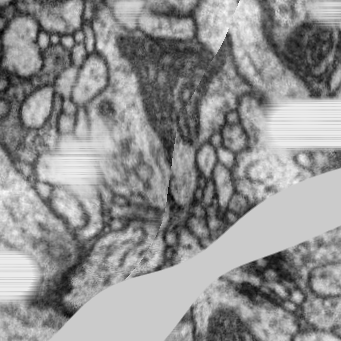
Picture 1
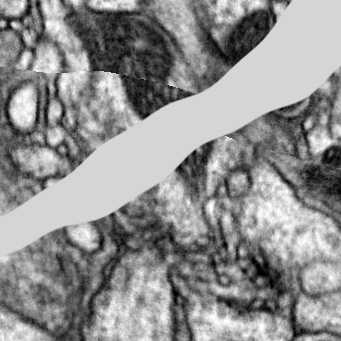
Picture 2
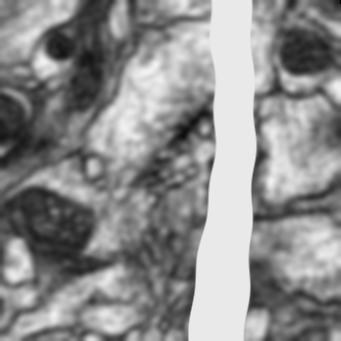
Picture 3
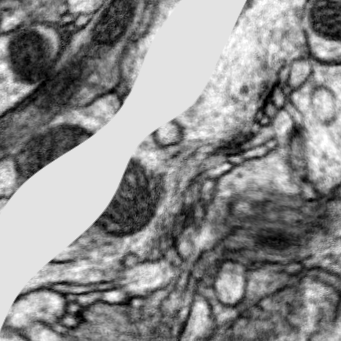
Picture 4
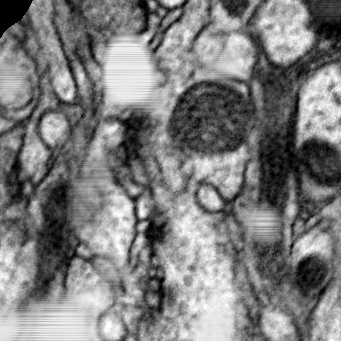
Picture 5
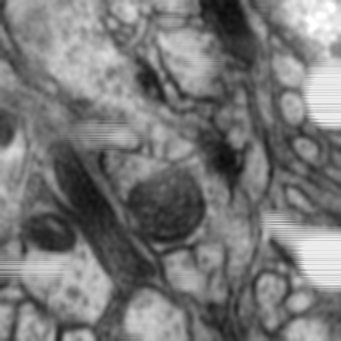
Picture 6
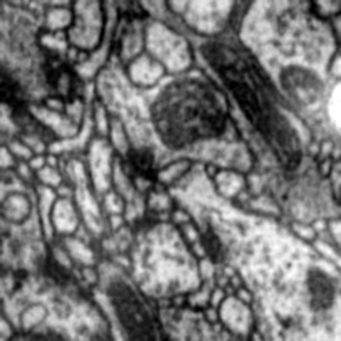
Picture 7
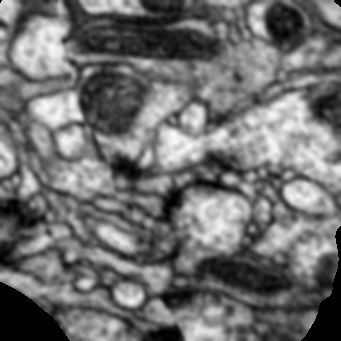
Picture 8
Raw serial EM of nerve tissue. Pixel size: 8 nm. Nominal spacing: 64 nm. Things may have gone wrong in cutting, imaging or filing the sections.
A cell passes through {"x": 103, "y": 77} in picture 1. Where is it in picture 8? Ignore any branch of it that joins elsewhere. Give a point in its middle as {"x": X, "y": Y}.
{"x": 126, "y": 243}

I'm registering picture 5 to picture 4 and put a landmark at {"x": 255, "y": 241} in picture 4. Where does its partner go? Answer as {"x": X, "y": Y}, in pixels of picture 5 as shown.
{"x": 66, "y": 182}

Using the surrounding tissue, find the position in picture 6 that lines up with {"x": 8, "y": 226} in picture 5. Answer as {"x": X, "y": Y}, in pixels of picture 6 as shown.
{"x": 273, "y": 1}

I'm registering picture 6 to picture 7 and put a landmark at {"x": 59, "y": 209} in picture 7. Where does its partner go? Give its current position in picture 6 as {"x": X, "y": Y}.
{"x": 298, "y": 114}

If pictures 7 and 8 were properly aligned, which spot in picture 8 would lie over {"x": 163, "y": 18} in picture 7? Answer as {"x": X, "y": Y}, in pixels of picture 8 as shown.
{"x": 38, "y": 92}

